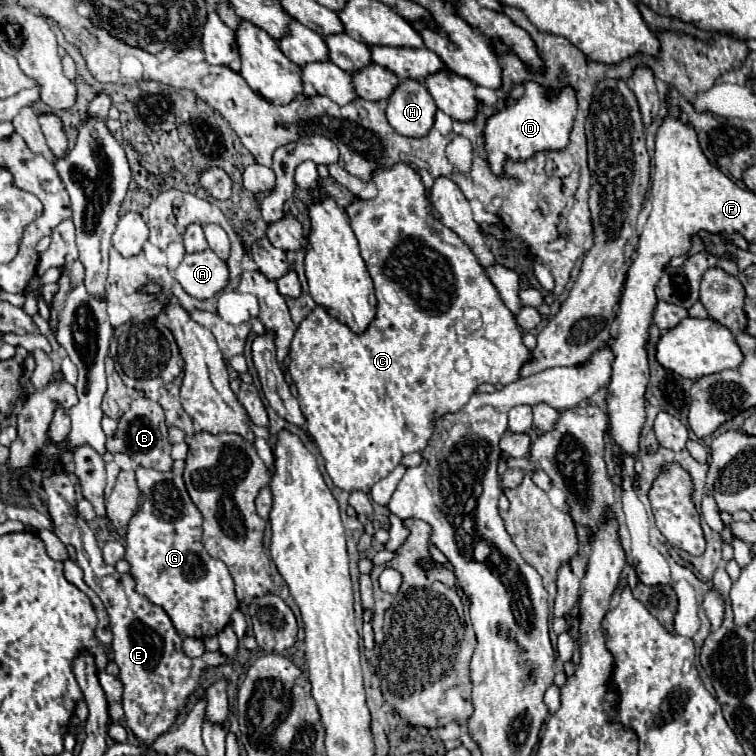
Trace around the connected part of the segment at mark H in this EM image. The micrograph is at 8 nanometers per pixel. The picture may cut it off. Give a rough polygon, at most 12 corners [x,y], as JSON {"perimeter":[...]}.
{"perimeter":[[412,78],[386,100],[386,118],[402,136],[426,136],[432,96]]}

